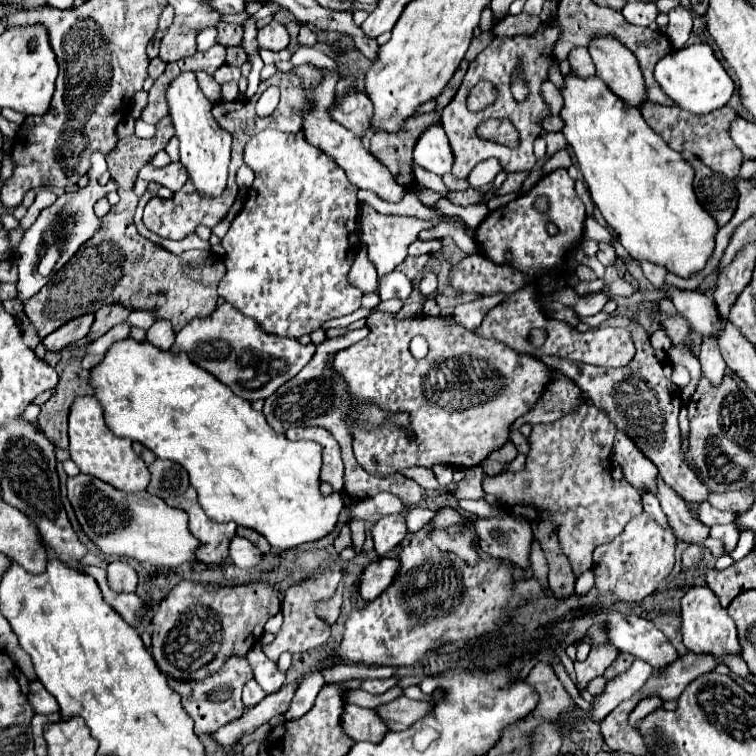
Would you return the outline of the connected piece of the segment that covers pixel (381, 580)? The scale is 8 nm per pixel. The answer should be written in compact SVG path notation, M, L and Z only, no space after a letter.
M379 557L377 561L369 563L363 575L359 577L359 595L367 601L377 599L395 579L399 569L399 561L391 557Z

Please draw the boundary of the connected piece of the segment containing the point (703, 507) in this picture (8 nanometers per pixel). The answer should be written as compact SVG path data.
M705 501L705 503L701 503L697 507L697 517L699 517L701 523L711 527L711 525L727 525L727 523L731 523L735 513L733 511L719 511L719 509L711 507L711 503Z

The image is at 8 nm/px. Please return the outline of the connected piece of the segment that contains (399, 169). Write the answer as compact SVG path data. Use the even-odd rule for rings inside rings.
M427 113L407 119L407 123L403 123L403 131L395 131L395 133L375 131L371 137L369 151L395 175L397 183L409 189L413 187L413 175L411 175L413 145L423 133L423 129L437 121L439 121L437 113Z

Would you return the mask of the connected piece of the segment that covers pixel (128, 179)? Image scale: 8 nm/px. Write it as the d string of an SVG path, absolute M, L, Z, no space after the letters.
M163 117L157 123L157 133L151 139L139 139L135 135L121 139L115 149L111 149L111 153L107 153L106 162L111 179L118 183L118 194L120 201L117 205L113 205L109 209L107 215L103 215L101 219L101 229L97 233L97 237L89 239L73 257L71 261L59 269L51 283L47 283L35 297L27 299L25 303L25 313L31 319L31 323L35 325L37 333L43 337L47 337L49 333L53 333L55 329L59 329L63 323L67 323L69 319L75 319L79 315L85 313L95 313L97 309L101 309L107 303L121 303L125 307L131 309L157 309L157 317L159 319L169 319L173 329L179 331L183 329L191 319L195 317L205 317L211 315L217 307L217 285L223 279L223 275L227 273L225 263L219 255L215 255L213 251L187 251L179 257L171 255L169 251L165 251L163 247L151 243L149 239L141 237L135 223L133 223L133 213L137 207L137 197L133 195L133 187L137 178L137 174L141 167L161 149L165 149L167 141L173 137L173 125L169 117Z

